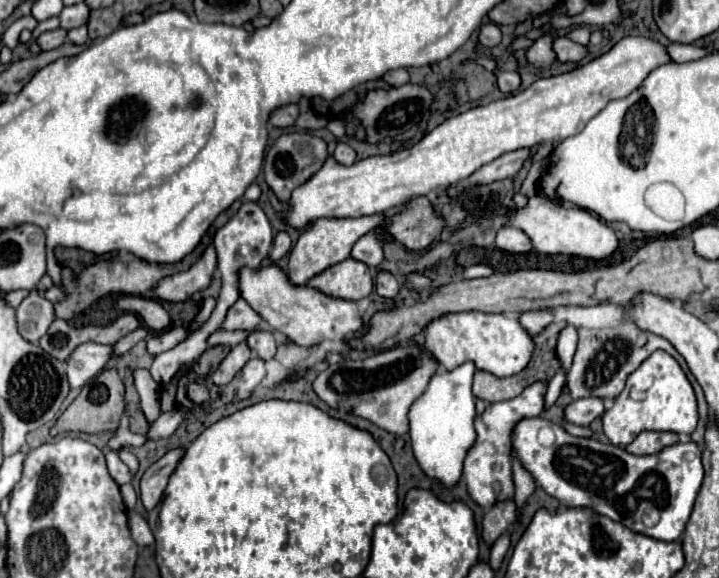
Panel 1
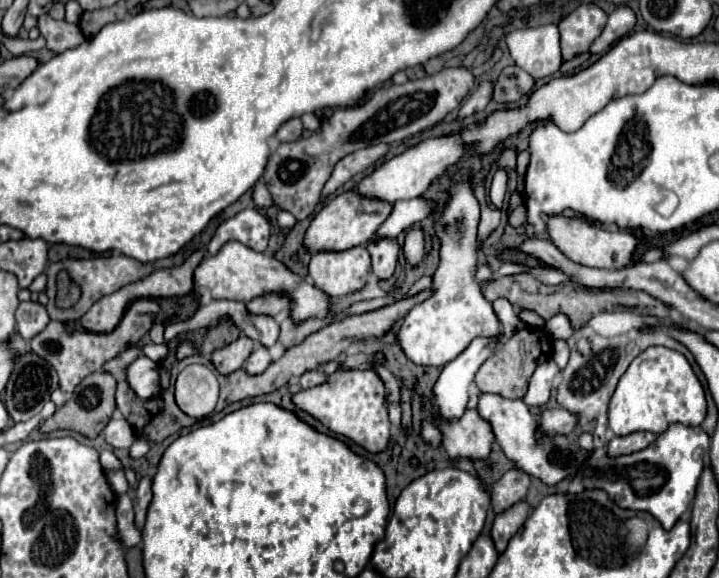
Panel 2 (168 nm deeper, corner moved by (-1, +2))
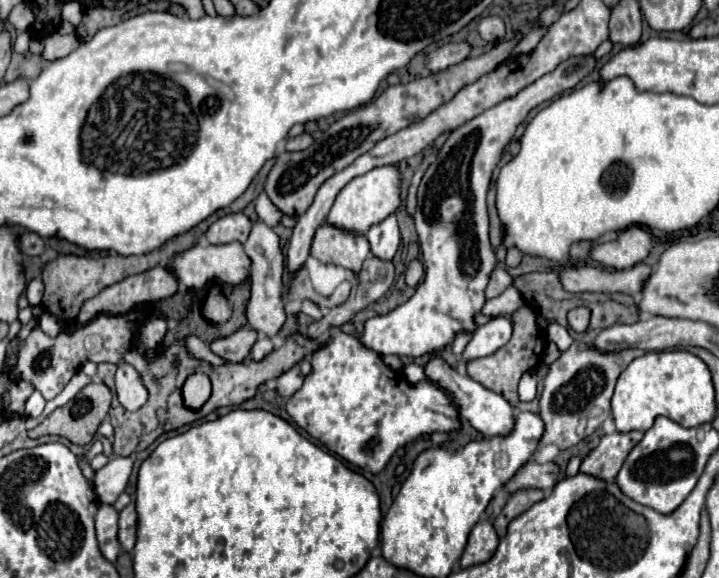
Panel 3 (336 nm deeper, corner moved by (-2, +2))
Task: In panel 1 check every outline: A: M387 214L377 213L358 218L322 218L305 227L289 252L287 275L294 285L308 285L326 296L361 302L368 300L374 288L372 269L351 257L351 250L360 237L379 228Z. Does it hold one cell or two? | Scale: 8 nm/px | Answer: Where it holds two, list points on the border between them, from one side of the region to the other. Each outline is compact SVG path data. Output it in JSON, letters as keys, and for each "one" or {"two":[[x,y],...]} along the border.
{"A":{"two":[[350,257],[324,268],[307,284]]}}

